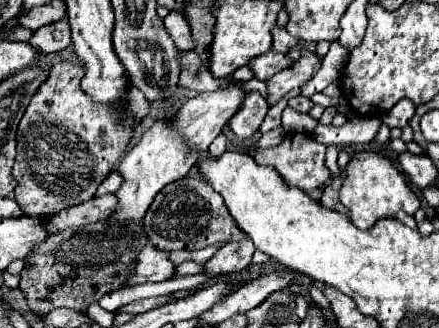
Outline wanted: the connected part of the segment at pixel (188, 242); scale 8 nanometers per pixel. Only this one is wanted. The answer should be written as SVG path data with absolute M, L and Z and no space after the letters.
M181 178L167 184L149 206L143 218L149 242L163 252L171 250L199 250L221 240L241 240L245 234L231 218L221 194L201 178Z

